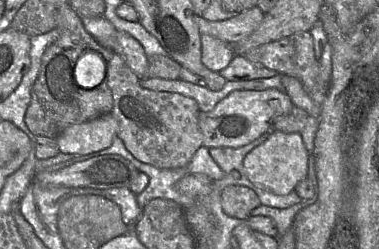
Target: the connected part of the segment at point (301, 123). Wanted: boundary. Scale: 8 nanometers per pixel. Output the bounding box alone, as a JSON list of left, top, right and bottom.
[273,106,319,154]

